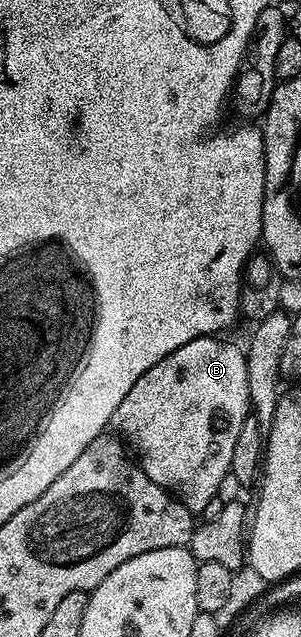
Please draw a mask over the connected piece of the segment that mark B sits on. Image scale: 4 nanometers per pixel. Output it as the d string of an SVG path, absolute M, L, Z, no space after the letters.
M200 337L189 341L189 345L181 345L181 349L169 353L160 363L153 365L153 369L149 369L149 373L145 373L133 389L129 389L125 401L117 405L117 413L113 413L110 426L137 456L137 462L149 481L171 492L192 513L202 513L205 505L218 496L222 479L231 474L233 449L241 433L241 425L249 418L250 411L244 348L226 343L223 337Z

